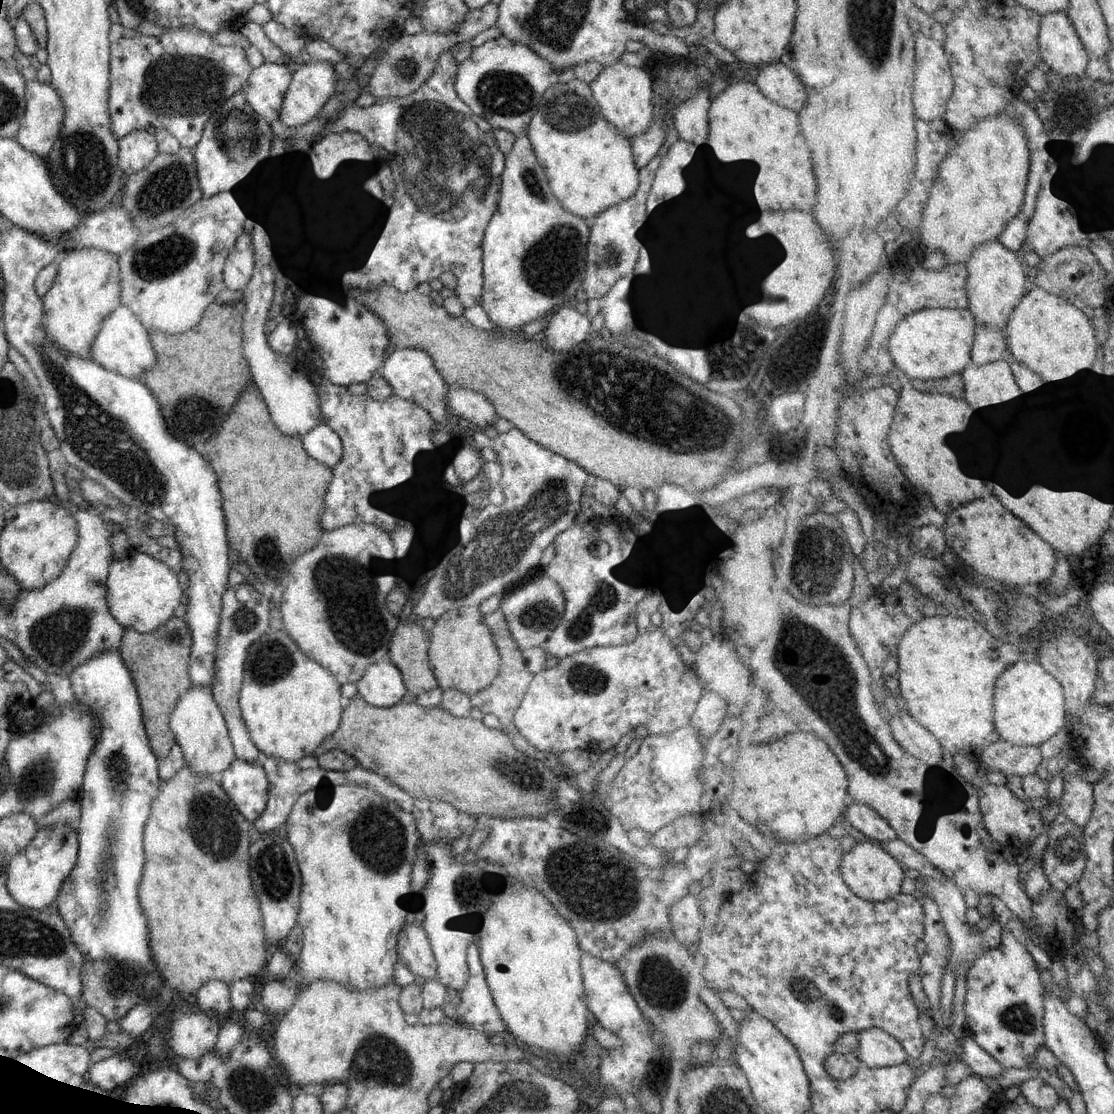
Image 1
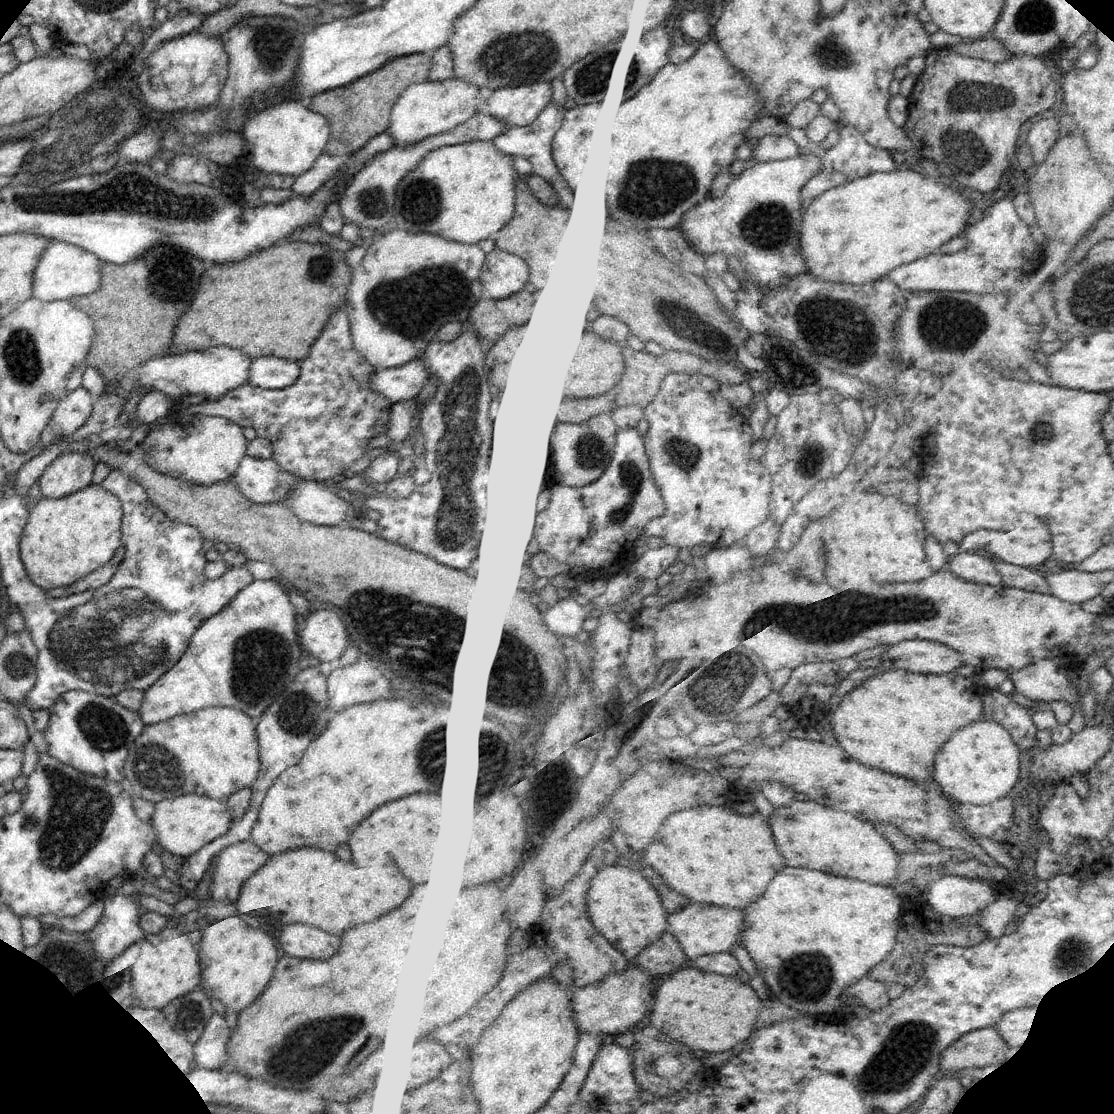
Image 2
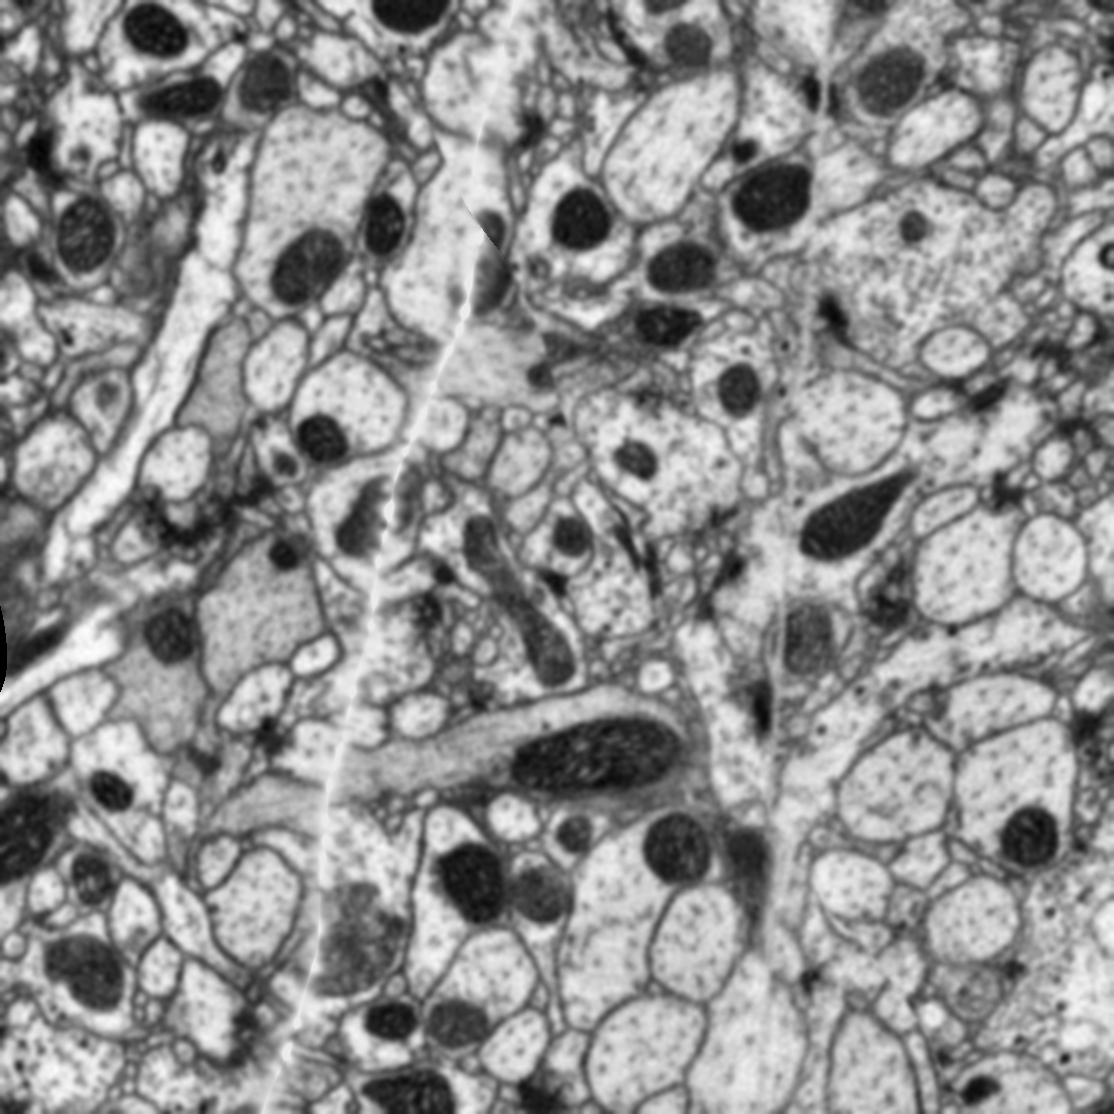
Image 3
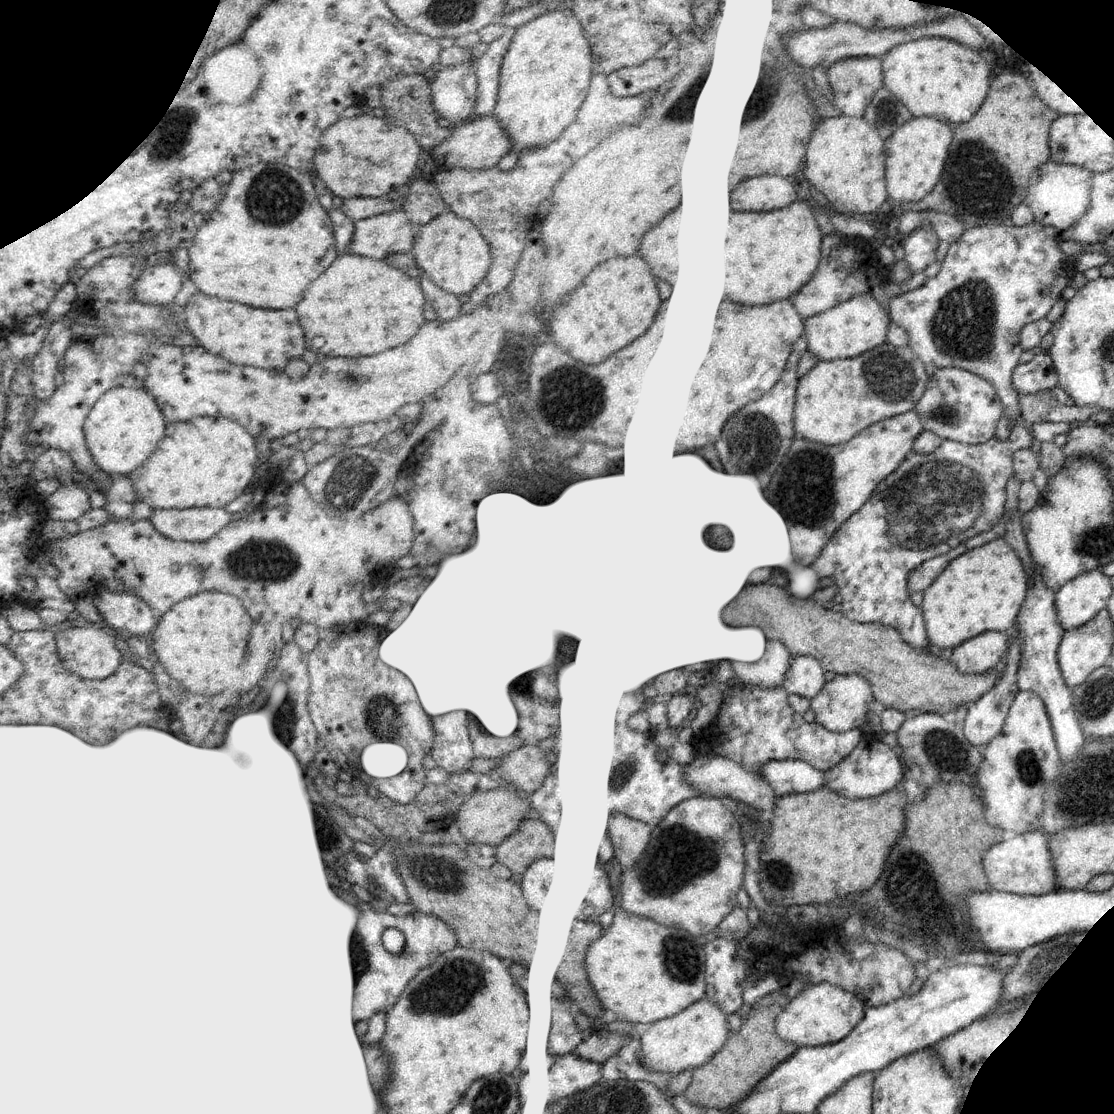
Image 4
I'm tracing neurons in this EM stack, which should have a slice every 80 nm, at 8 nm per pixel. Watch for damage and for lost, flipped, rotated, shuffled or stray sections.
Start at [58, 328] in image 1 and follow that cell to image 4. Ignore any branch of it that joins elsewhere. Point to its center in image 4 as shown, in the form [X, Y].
[1079, 853]

